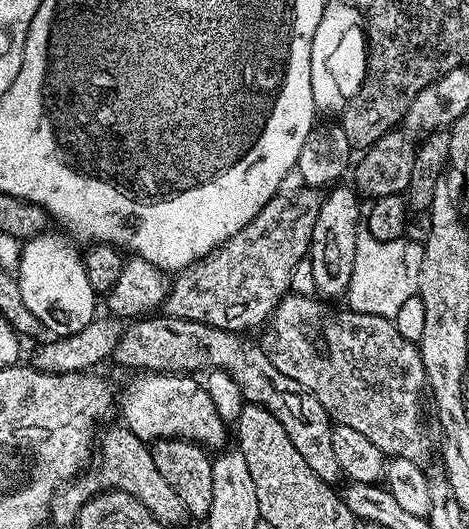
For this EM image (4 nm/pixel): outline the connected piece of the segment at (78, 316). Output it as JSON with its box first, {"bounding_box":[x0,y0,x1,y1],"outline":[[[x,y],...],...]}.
{"bounding_box":[19,234,96,334],"outline":[[[40,234],[28,239],[19,256],[19,298],[22,307],[36,316],[44,329],[58,334],[76,332],[96,319],[95,288],[87,277],[88,265],[75,253],[75,248],[63,236]]]}

